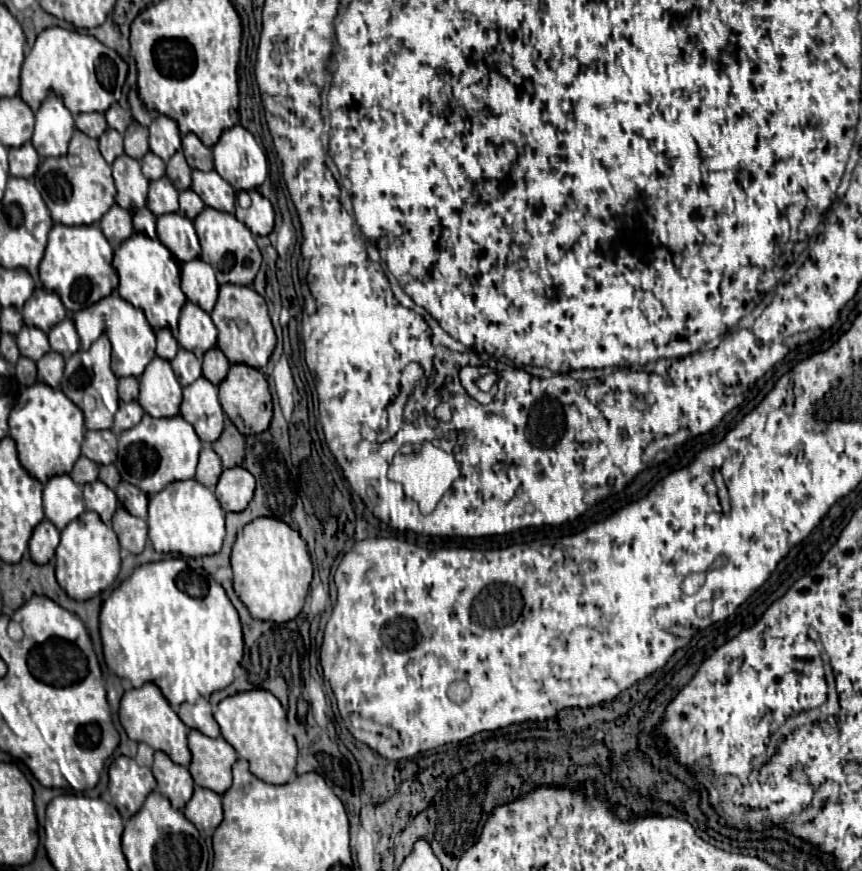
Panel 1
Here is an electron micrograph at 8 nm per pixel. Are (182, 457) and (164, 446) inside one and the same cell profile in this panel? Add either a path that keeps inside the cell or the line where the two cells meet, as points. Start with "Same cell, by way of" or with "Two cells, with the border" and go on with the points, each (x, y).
Same cell, by way of (174, 451)

